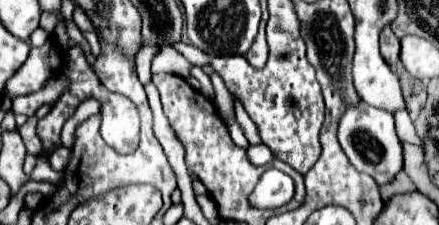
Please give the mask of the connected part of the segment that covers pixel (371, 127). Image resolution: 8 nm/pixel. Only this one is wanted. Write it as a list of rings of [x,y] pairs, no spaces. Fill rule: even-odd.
[[[363,101],[355,107],[349,107],[339,123],[339,143],[351,165],[361,173],[371,175],[377,185],[391,183],[395,175],[403,169],[403,149],[395,133],[395,121],[393,115],[385,113],[383,109],[373,109]]]

